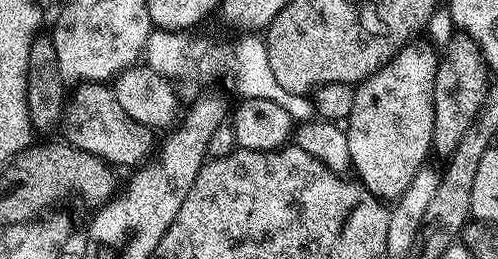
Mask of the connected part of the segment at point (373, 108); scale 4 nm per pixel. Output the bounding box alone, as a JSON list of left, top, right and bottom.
[346,42,438,201]

